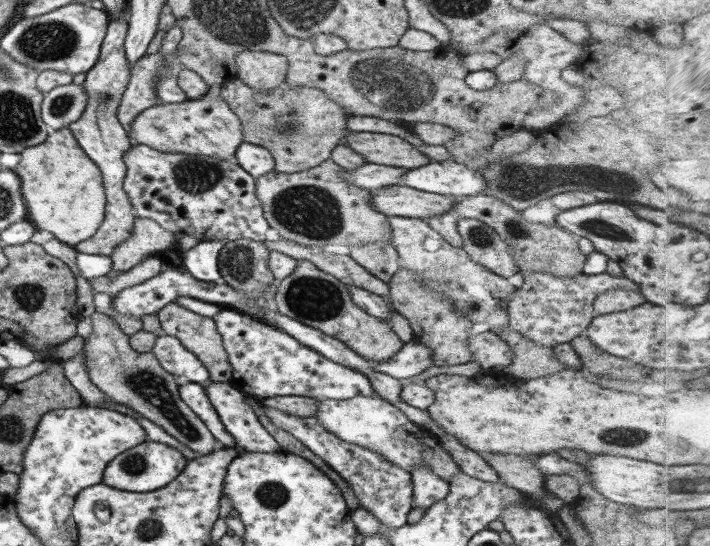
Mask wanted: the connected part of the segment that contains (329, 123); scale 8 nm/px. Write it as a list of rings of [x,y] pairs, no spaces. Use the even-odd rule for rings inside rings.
[[[233,78],[220,86],[219,98],[237,115],[241,122],[243,142],[251,142],[269,150],[274,161],[274,171],[283,174],[313,170],[317,165],[329,159],[331,149],[349,133],[347,118],[343,107],[333,102],[321,89],[297,85],[287,87],[281,84],[269,92],[253,91],[239,79]],[[265,100],[273,112],[267,116]]]

